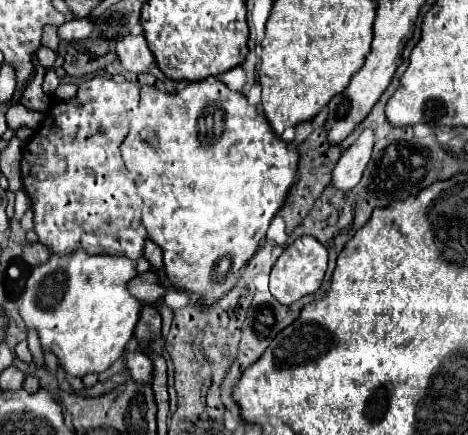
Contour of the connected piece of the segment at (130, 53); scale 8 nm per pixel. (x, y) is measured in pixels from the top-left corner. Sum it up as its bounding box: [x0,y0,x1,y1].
[116,36,154,72]

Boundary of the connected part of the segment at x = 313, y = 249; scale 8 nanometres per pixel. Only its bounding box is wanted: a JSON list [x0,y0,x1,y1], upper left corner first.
[270,236,328,304]

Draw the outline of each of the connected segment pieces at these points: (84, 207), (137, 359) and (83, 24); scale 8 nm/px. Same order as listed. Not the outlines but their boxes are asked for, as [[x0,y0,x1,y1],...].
[[20,78,146,260],[126,352,152,384],[58,16,94,40]]

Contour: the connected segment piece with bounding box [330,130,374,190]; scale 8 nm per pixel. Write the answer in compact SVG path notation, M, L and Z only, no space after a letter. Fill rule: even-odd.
M364 130L358 140L346 148L340 156L340 160L336 162L334 170L332 170L332 186L338 190L350 190L354 188L360 178L362 172L370 160L372 154L372 144L374 144L374 132L372 130Z

